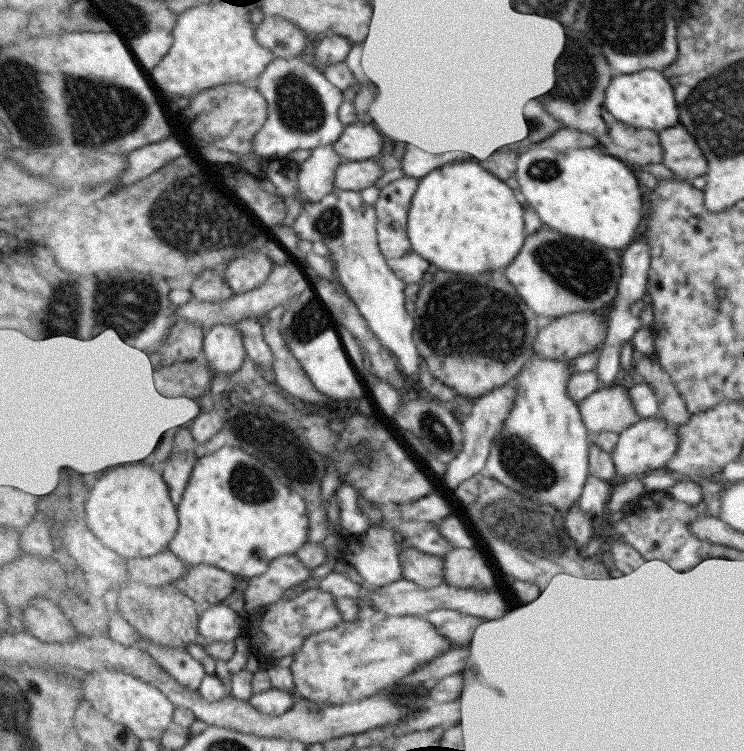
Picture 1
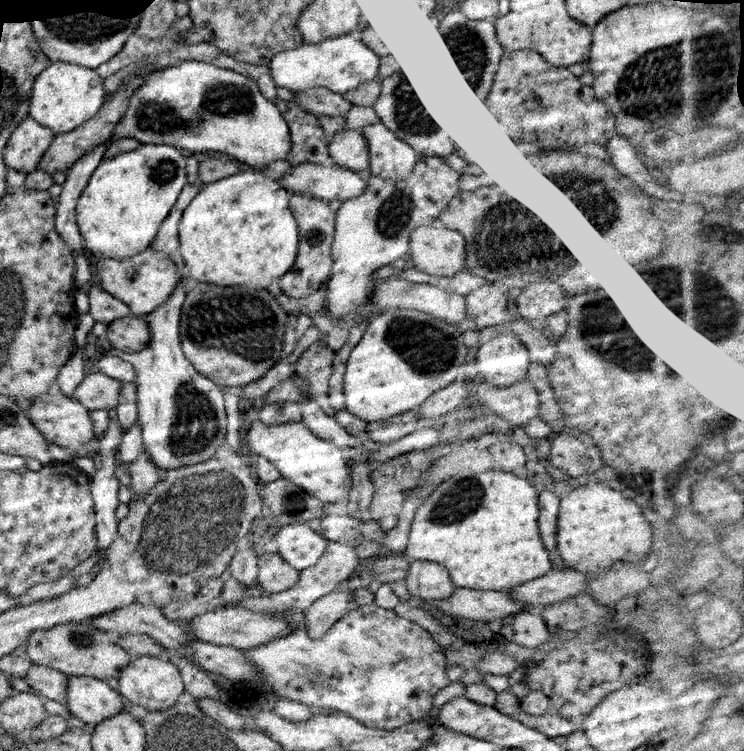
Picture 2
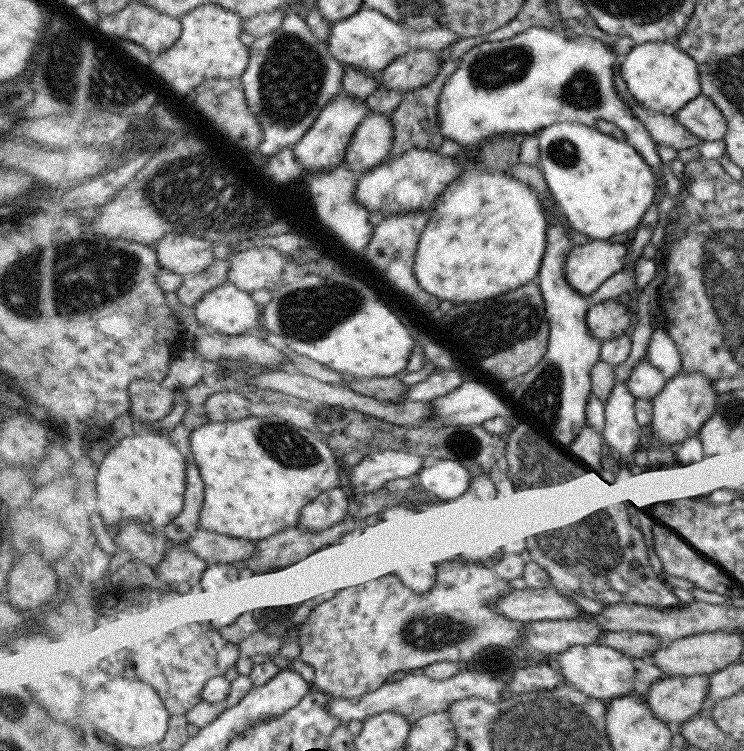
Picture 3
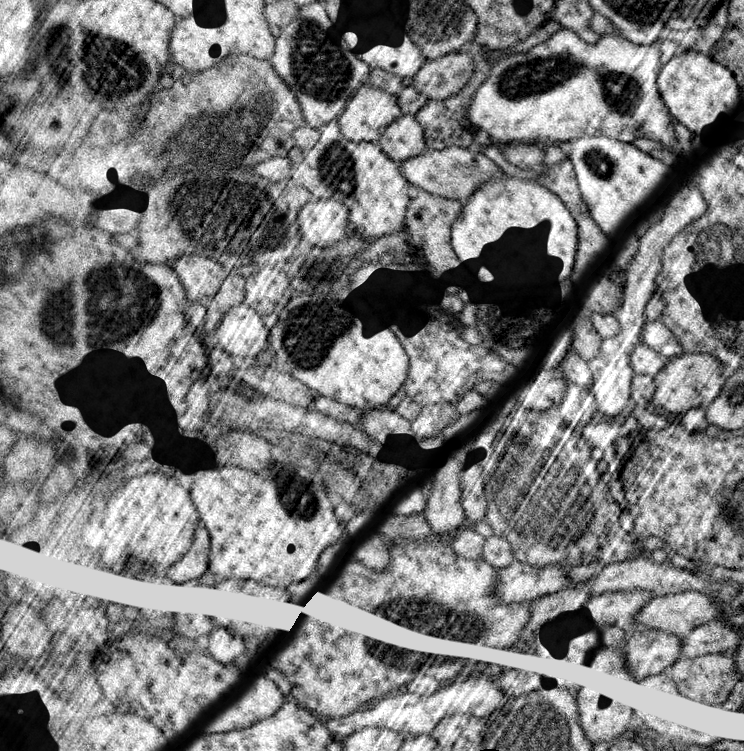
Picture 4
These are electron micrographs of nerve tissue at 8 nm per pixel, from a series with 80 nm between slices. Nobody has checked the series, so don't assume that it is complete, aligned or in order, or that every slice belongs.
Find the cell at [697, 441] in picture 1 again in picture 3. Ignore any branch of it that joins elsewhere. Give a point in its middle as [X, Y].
[743, 421]

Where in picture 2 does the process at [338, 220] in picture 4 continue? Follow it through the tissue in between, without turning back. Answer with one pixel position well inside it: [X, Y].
[437, 252]

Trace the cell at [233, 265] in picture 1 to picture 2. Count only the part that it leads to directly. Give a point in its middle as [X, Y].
[485, 307]

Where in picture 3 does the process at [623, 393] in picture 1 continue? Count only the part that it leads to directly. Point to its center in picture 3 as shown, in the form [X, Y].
[645, 381]

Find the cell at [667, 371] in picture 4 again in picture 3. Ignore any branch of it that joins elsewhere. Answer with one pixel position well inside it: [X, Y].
[684, 405]

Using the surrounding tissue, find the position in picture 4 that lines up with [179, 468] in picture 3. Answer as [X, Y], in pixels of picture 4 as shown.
[182, 505]

